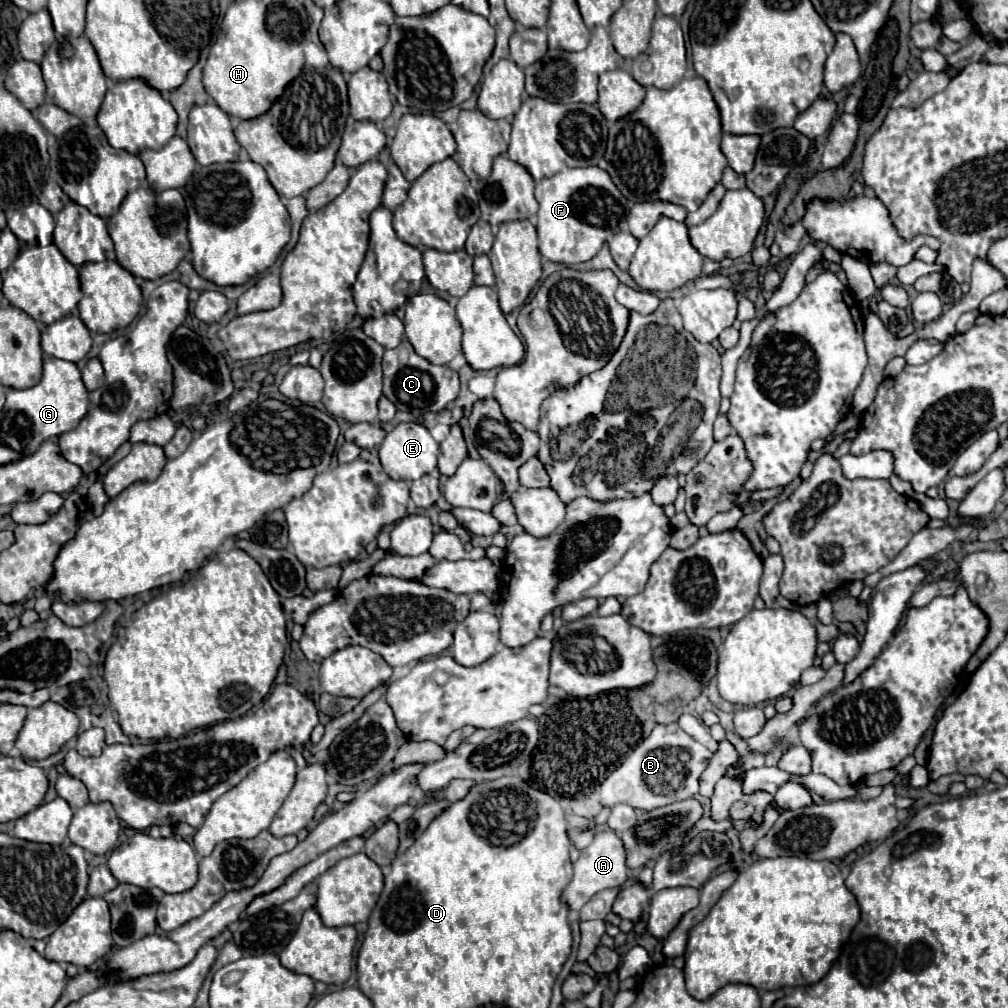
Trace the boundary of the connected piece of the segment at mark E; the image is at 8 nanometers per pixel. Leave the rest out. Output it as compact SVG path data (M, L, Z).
M398 424L392 432L386 434L384 442L380 444L380 462L392 480L418 480L420 476L430 474L436 470L436 458L438 444L422 424Z

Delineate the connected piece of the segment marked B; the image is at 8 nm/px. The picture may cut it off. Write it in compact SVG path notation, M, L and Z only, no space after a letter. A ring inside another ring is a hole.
M658 724L652 734L600 784L600 802L610 808L616 804L628 804L638 810L652 810L672 804L672 800L694 796L698 792L698 778L710 758L712 752L686 734L678 724Z

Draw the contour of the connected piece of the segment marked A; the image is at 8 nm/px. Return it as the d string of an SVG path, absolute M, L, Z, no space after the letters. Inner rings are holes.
M612 830L596 832L592 844L582 850L578 862L574 864L574 878L566 886L562 898L570 910L580 910L596 892L606 888L618 888L630 878L630 868L626 866L626 848L620 836Z

